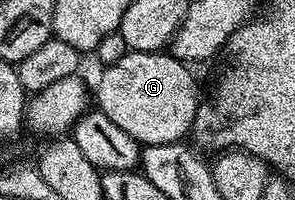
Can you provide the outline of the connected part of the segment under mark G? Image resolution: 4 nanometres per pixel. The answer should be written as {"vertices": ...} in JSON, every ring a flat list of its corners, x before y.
{"vertices":[[133,50,117,64,106,67,99,78,99,87,94,87,93,98,97,109,117,128,129,132,143,146,169,144,186,139,195,124,195,113,201,95,195,91,195,78,184,63,172,58,170,53,141,52]]}

